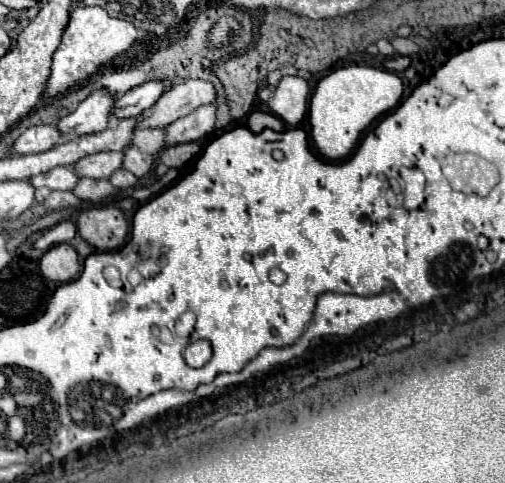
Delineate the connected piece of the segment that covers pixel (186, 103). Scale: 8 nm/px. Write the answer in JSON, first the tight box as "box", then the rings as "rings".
{"box":[141,78,217,130],"rings":[[[189,78],[173,86],[169,94],[163,94],[157,100],[157,106],[145,112],[145,122],[141,122],[141,130],[149,126],[169,126],[171,122],[175,122],[181,116],[187,116],[199,106],[215,102],[215,98],[217,98],[217,92],[211,82]]]}

